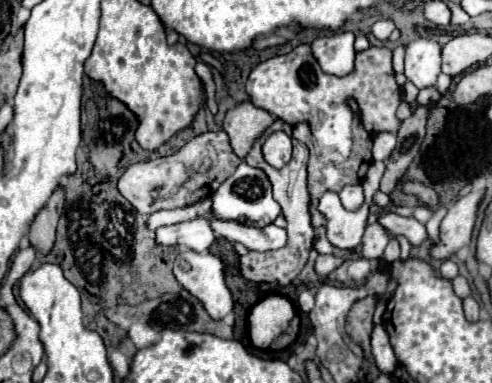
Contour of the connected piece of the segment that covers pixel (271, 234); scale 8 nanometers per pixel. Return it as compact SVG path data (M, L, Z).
M212 222L212 228L218 236L230 242L240 242L248 250L256 250L256 252L278 250L286 244L286 238L288 238L286 230L274 224L258 230L254 226L246 226L240 222Z

